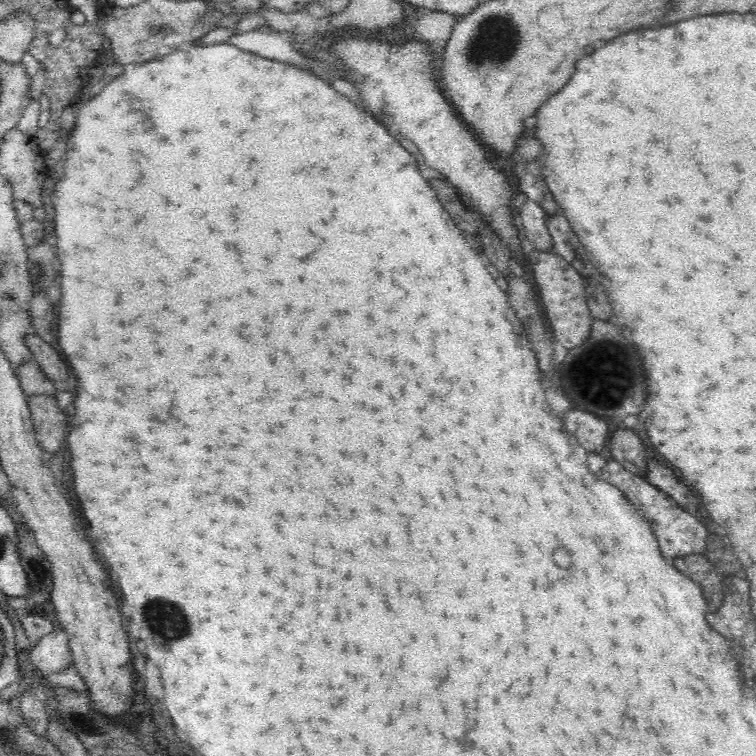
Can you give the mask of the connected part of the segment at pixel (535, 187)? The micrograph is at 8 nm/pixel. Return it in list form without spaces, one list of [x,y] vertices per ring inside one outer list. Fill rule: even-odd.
[[[516,162],[516,174],[520,183],[520,190],[526,197],[536,204],[539,204],[548,217],[556,216],[560,210],[552,198],[552,194],[546,188],[546,182],[540,174],[542,164],[540,162],[530,162],[530,164],[518,164]]]

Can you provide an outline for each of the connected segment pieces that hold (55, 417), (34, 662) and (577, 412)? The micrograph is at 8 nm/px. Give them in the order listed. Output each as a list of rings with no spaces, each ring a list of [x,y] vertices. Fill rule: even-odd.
[[[32,396],[28,402],[39,445],[44,451],[56,454],[66,436],[66,416],[58,407],[56,397]]]
[[[57,626],[39,638],[29,648],[29,659],[32,667],[44,675],[60,672],[72,665],[73,657],[66,631]]]
[[[572,408],[572,412],[566,412],[564,416],[564,424],[566,424],[566,430],[588,452],[600,454],[606,448],[606,440],[608,440],[606,419],[598,418],[594,413],[582,408]]]

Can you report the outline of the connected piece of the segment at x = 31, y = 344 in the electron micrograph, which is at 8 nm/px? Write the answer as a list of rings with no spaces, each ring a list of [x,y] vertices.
[[[28,332],[25,336],[26,346],[31,350],[31,356],[42,372],[52,382],[64,382],[68,378],[66,364],[60,354],[52,347],[51,340]]]

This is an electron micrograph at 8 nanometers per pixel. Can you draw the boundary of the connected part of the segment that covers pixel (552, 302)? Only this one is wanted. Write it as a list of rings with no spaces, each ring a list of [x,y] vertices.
[[[534,249],[528,256],[527,262],[540,287],[543,310],[546,310],[546,318],[550,320],[554,340],[568,350],[584,344],[590,338],[594,320],[589,310],[588,297],[585,295],[585,278],[552,251]]]

